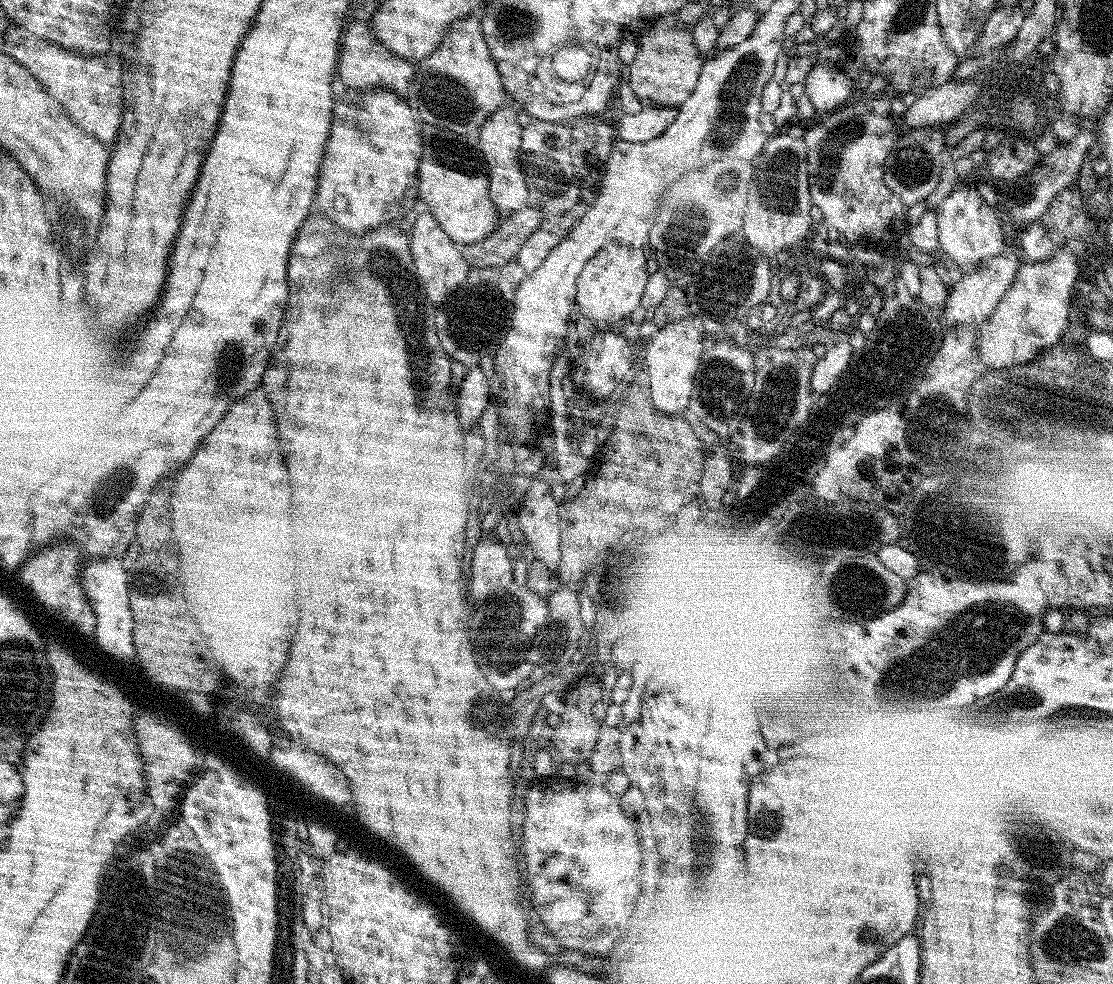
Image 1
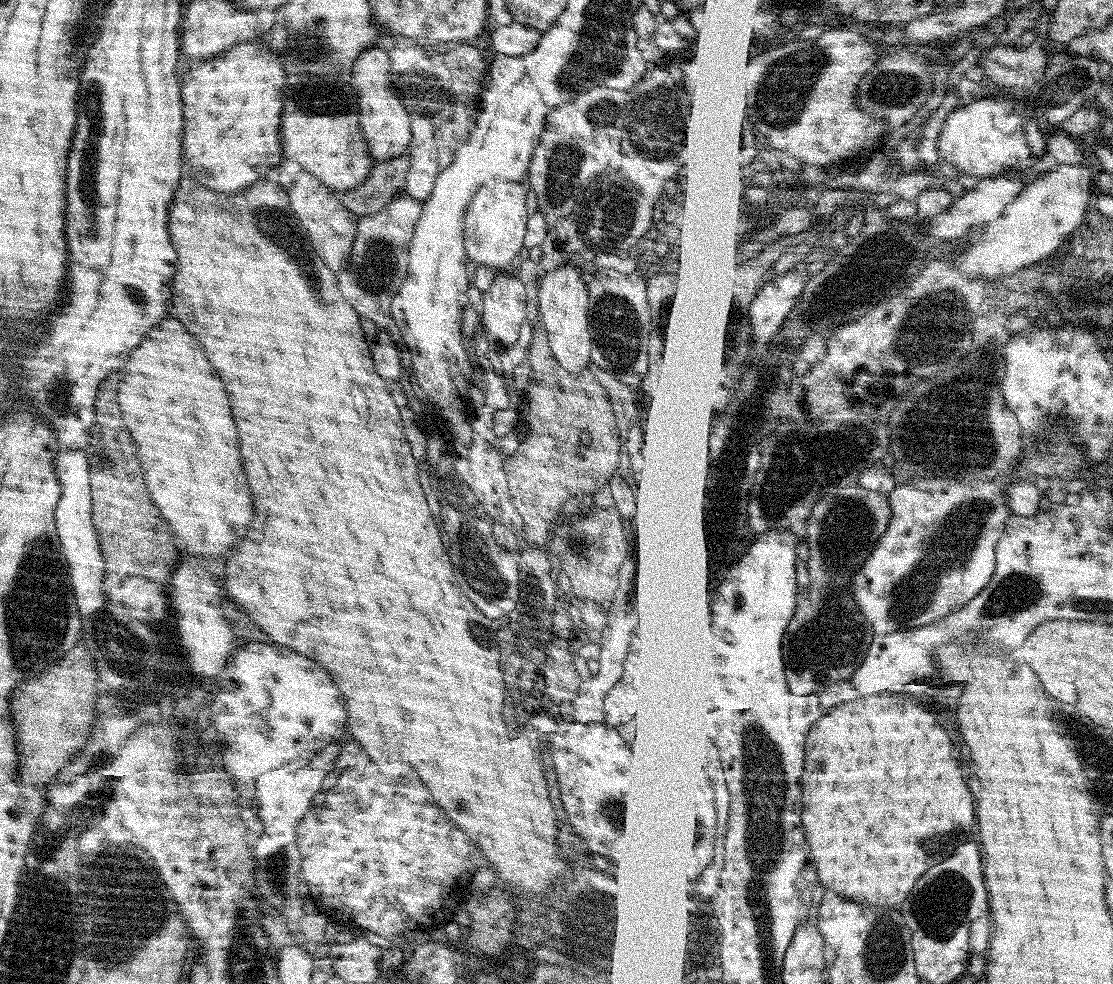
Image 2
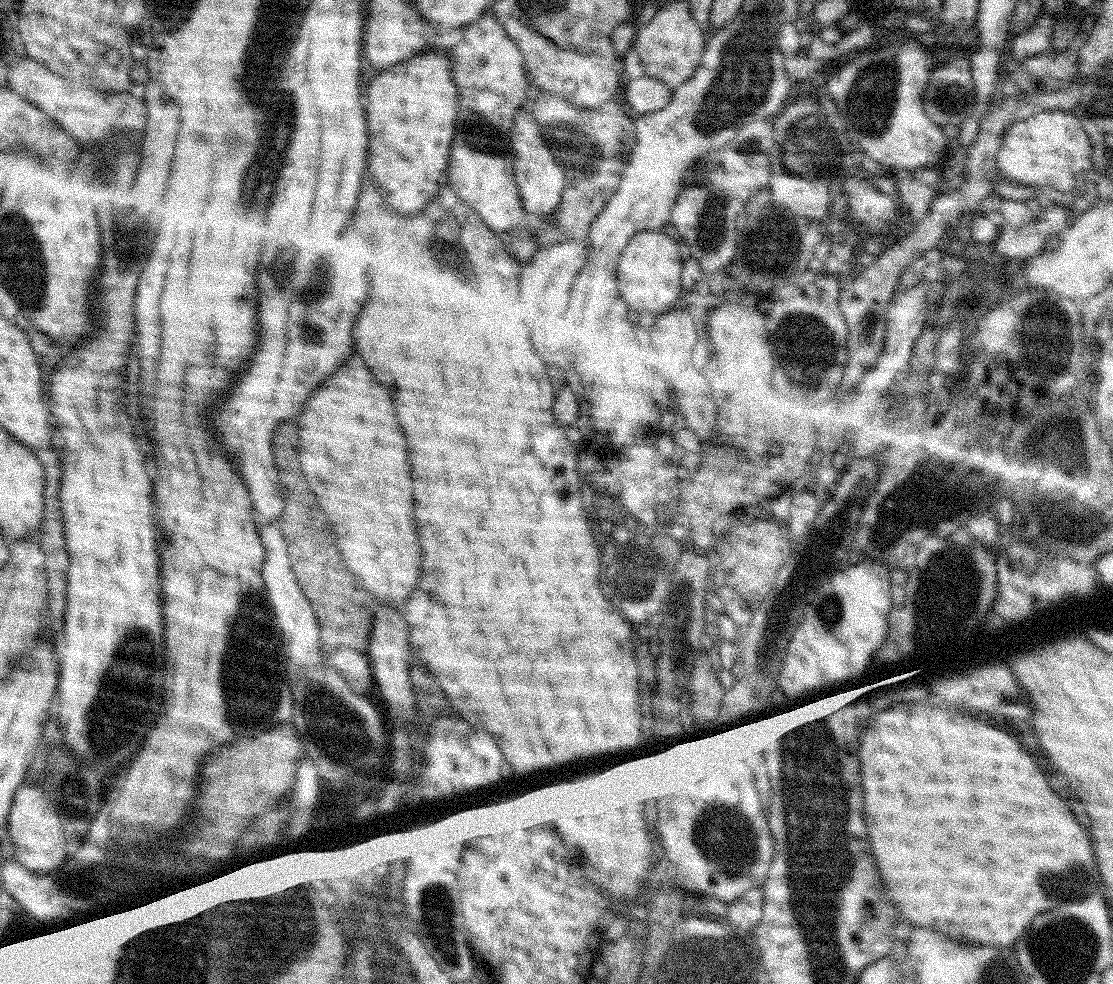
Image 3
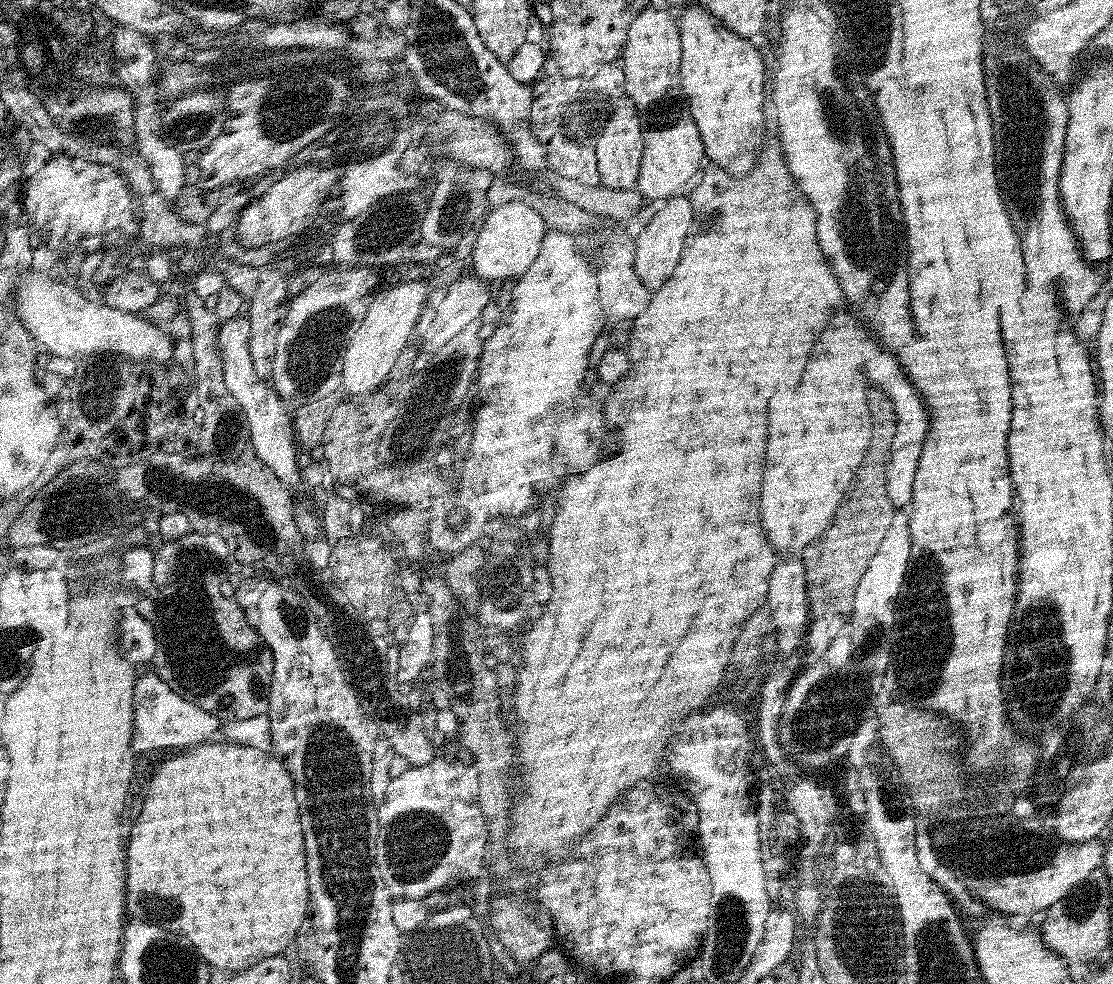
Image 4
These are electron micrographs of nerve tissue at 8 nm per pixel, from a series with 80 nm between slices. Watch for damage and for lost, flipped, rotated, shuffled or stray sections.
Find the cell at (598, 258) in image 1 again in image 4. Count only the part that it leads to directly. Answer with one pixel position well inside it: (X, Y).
(509, 239)

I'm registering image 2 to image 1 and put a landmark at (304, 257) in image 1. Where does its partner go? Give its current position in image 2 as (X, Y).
(183, 223)

